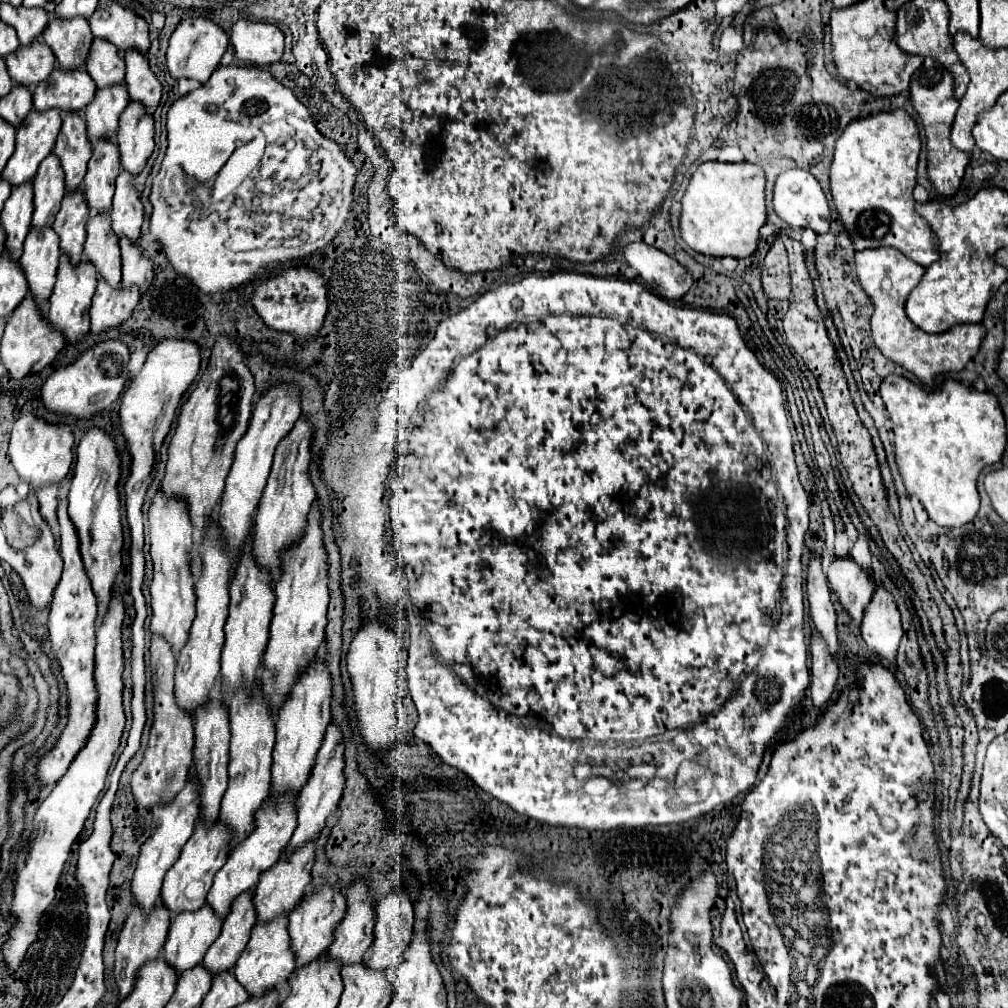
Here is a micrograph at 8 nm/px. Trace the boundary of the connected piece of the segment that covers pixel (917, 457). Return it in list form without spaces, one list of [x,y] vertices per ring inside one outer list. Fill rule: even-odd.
[[[887,375],[881,397],[895,435],[895,461],[909,497],[917,497],[939,527],[963,527],[979,509],[977,475],[1005,451],[1005,419],[993,393],[981,393],[947,379],[941,389],[925,391],[899,375]]]

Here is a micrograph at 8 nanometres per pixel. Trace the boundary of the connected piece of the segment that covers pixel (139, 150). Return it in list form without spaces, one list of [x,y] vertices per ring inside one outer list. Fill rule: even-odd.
[[[129,103],[119,117],[117,131],[117,147],[119,147],[119,163],[123,171],[131,175],[139,175],[153,153],[153,117],[145,115],[141,103]]]

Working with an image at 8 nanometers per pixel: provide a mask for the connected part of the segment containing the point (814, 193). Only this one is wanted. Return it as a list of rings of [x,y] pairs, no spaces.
[[[789,169],[777,177],[775,189],[773,189],[773,209],[791,229],[809,227],[815,233],[825,233],[829,229],[831,211],[829,211],[827,199],[821,191],[821,185],[817,183],[817,179],[809,171]]]

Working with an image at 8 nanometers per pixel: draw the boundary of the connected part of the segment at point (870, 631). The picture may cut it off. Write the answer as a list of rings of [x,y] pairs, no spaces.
[[[877,587],[871,603],[865,609],[861,637],[881,661],[885,661],[887,665],[895,663],[899,641],[903,637],[903,627],[895,601],[891,593],[887,593],[883,587]]]

